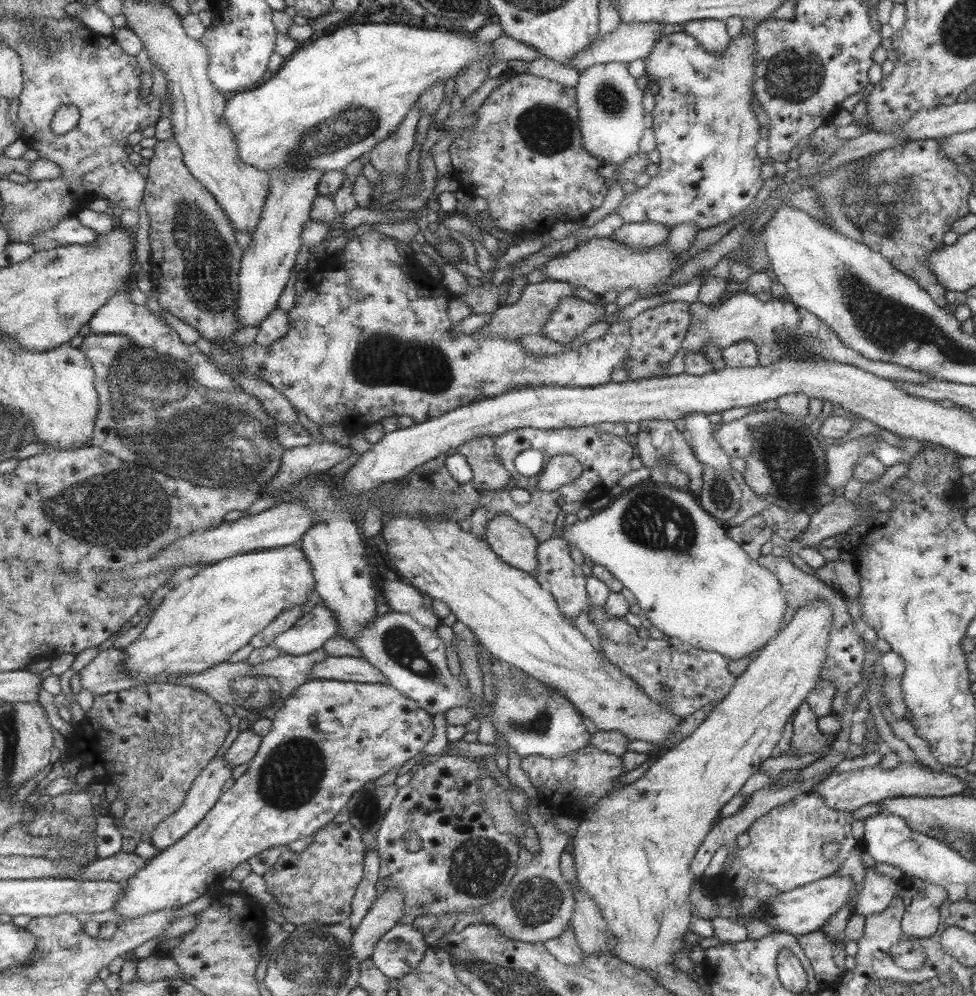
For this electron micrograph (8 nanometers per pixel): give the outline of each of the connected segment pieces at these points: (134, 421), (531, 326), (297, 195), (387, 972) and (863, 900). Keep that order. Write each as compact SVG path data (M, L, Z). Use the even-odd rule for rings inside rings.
M91 332L79 348L94 364L100 396L95 436L85 447L101 448L123 461L139 462L174 479L189 480L196 485L228 490L247 488L257 494L257 499L264 494L280 504L295 499L289 491L271 489L272 481L282 468L286 449L275 434L275 418L269 415L261 400L245 392L243 387L236 384L229 391L199 392L200 382L189 364L154 348L139 346L130 336Z
M545 279L538 283L527 284L523 287L519 299L511 305L503 304L490 314L491 321L477 331L486 335L497 335L508 339L518 340L526 334L540 334L540 330L549 320L554 308L557 308L560 298L567 298L573 295L573 288L566 282L557 282Z
M306 168L299 172L291 172L287 176L283 169L270 172L271 190L266 202L266 210L258 224L257 232L252 234L252 242L248 245L242 260L240 274L240 307L238 319L243 326L259 325L277 309L281 294L285 292L291 272L297 264L297 256L301 252L303 231L312 220L314 202L318 199L319 184L323 171Z
M398 923L379 939L372 960L387 979L399 980L418 968L427 948L419 931L413 930L411 925Z
M867 868L861 890L852 904L853 914L865 918L883 912L895 896L896 889L896 883L890 877Z

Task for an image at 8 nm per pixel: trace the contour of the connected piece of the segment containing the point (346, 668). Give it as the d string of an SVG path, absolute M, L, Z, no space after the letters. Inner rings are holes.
M328 656L317 664L310 674L310 680L329 679L351 681L363 684L379 684L387 682L387 677L379 672L379 668L362 657Z

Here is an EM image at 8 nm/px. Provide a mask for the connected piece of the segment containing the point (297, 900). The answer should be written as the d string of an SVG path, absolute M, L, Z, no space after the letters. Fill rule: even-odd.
M348 820L344 823L331 821L325 828L315 833L313 841L300 853L292 852L285 847L279 856L279 862L265 874L269 894L281 906L282 916L287 923L296 927L305 924L340 924L348 923L353 912L352 904L359 885L366 875L366 855L362 832Z

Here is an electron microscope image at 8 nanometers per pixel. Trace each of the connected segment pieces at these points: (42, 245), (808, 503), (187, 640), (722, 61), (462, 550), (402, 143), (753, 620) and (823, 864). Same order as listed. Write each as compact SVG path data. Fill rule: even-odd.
M74 215L60 220L55 228L33 237L29 243L38 251L42 251L43 249L52 249L65 245L90 245L99 240L99 237L95 230L83 226Z
M784 417L762 424L757 429L751 429L749 438L753 449L744 460L744 472L737 477L753 494L763 500L769 496L773 506L779 506L783 512L802 512L805 518L815 514L821 506L833 502L834 489L826 482L826 451L819 447L821 439L818 434L812 434L802 419Z
M298 544L254 551L205 565L194 577L182 582L165 597L145 632L129 648L122 671L145 683L163 683L189 673L200 673L229 660L233 652L247 646L262 630L288 608L305 604L316 590L314 569Z
M684 32L667 34L654 44L642 61L649 82L659 87L654 97L655 106L650 112L655 150L660 154L659 167L649 183L623 197L614 212L624 223L656 222L663 224L668 231L676 224L685 223L696 224L699 231L729 220L755 198L764 181L759 178L761 160L753 150L759 140L760 127L751 112L751 84L754 84L756 65L754 38L741 33L730 40L725 51L714 55Z
M392 516L382 526L380 533L383 542L386 542L387 556L402 582L433 600L443 601L456 620L469 628L481 648L502 663L518 668L522 673L566 697L577 713L582 718L591 720L599 731L617 731L631 741L645 740L657 747L662 746L666 742L666 736L683 722L681 717L675 717L670 710L666 710L665 705L650 700L621 668L611 664L609 660L601 659L601 655L597 654L573 623L565 619L554 597L535 578L521 569L507 565L483 538L463 531L458 522L451 519L424 521L409 516Z
M415 102L415 106L411 107L396 131L383 139L370 152L370 162L382 176L403 172L406 169L405 162L409 150L413 148L413 134L415 134L415 124L419 120L419 111L419 105Z
M641 484L641 486L633 486L631 490L625 490L620 498L617 498L613 504L609 504L603 509L598 510L598 513L593 513L583 521L577 521L573 524L564 524L562 539L567 540L585 557L589 557L593 564L597 564L605 568L621 585L625 587L637 600L640 616L647 618L652 626L660 630L668 638L679 639L684 643L689 643L695 648L700 648L704 651L716 652L724 656L727 660L737 660L747 656L754 650L759 650L765 643L769 642L781 629L779 624L783 618L785 611L785 597L782 592L782 582L775 577L775 574L767 571L755 559L747 558L747 552L737 546L735 542L731 542L725 536L725 530L717 524L717 520L713 518L697 504L697 500L687 494L681 492L677 488L666 487L657 484Z
M817 792L796 794L791 800L773 807L751 823L745 831L749 844L746 847L735 846L728 849L728 860L714 879L718 881L718 888L713 892L705 890L705 893L711 898L715 898L720 892L732 894L738 888L743 890L751 879L763 879L780 893L814 883L829 874L833 875L845 862L847 853L853 850L855 844L849 830L851 820L853 818L849 812L830 808ZM828 842L838 844L834 857L830 859L825 858L822 853L822 846ZM733 850L735 860L730 863L729 854ZM728 865L729 869L724 873L723 869Z

